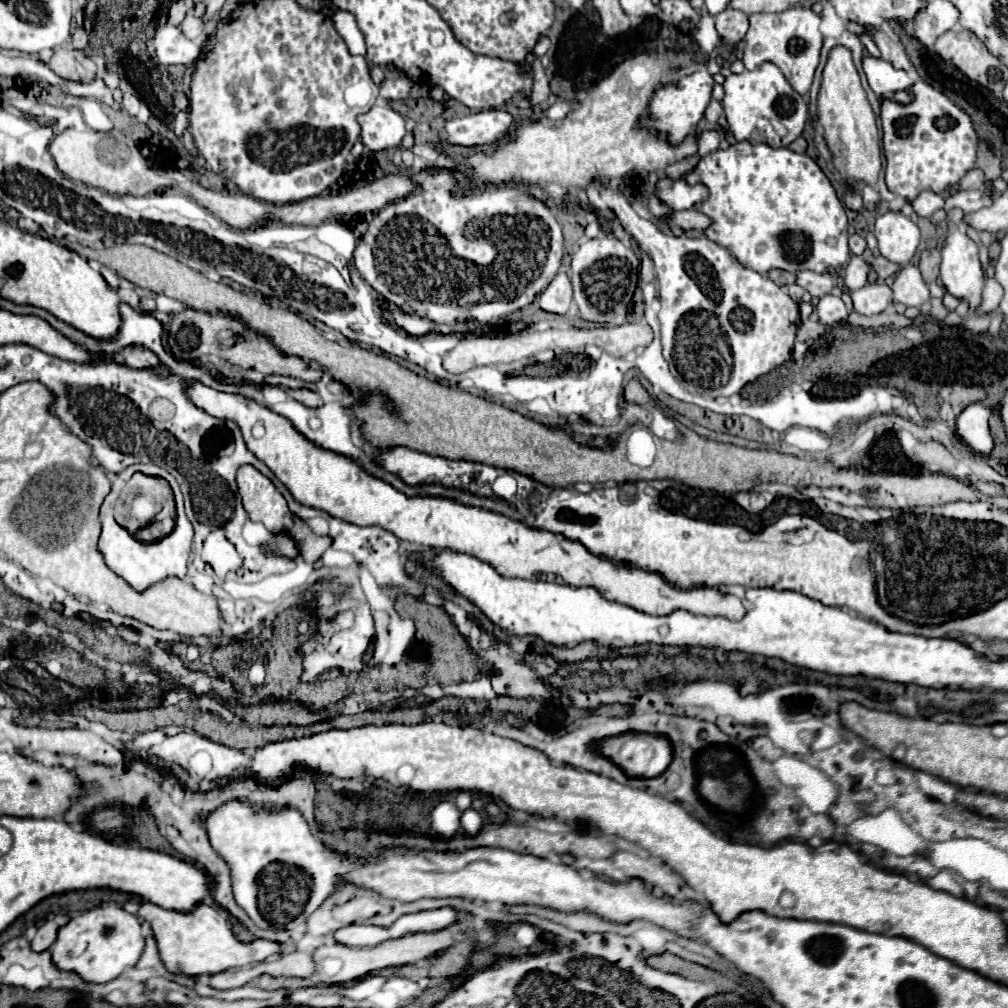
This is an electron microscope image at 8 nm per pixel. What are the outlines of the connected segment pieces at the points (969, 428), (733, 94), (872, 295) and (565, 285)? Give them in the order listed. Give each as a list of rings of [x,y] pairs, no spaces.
[[[970,404],[962,410],[962,414],[956,420],[956,430],[958,436],[974,450],[974,452],[982,452],[982,454],[990,454],[994,448],[994,440],[988,428],[988,418],[990,418],[990,410],[984,408],[982,404]]]
[[[764,62],[756,70],[730,74],[722,86],[722,108],[736,140],[748,140],[750,144],[766,142],[770,146],[788,146],[802,134],[808,118],[808,108],[802,96],[788,84],[778,66]]]
[[[866,284],[850,292],[850,298],[858,314],[880,314],[892,300],[892,288],[888,284]]]
[[[558,272],[558,276],[548,284],[548,288],[538,296],[538,304],[546,312],[566,314],[572,302],[572,284],[566,272]]]

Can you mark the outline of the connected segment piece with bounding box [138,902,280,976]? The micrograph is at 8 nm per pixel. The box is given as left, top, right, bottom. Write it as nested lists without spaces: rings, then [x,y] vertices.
[[[144,902],[138,912],[146,922],[150,922],[160,958],[168,972],[186,974],[186,976],[212,976],[218,972],[226,972],[230,968],[242,968],[254,962],[262,962],[264,958],[276,954],[280,950],[278,942],[272,940],[254,940],[250,944],[242,944],[230,930],[230,915],[221,907],[200,904],[194,912],[182,914],[174,910],[164,910],[156,904]]]

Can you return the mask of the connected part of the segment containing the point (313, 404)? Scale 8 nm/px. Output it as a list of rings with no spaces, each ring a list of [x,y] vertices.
[[[288,390],[288,394],[308,408],[320,408],[320,396],[312,390]]]

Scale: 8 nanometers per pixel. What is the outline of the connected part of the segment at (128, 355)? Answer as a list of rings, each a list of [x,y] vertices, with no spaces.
[[[140,346],[124,348],[120,354],[114,356],[114,360],[120,364],[126,364],[130,368],[152,368],[152,366],[160,364],[158,358],[150,350],[144,350]]]

